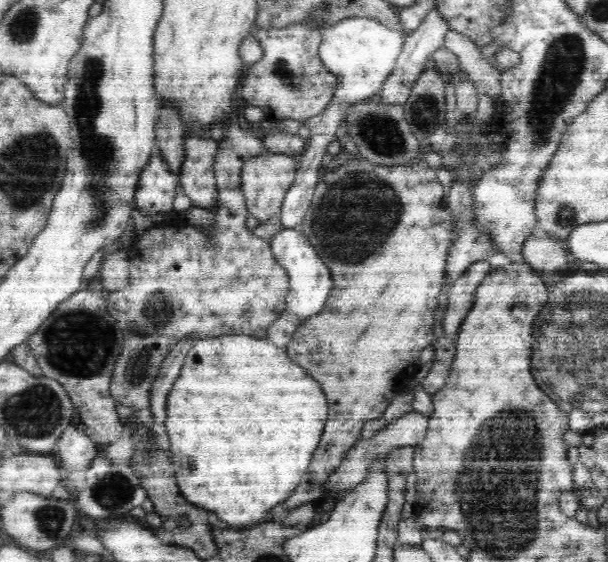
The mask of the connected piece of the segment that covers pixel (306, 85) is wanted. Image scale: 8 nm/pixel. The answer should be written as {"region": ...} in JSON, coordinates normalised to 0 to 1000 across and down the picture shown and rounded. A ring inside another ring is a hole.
{"region":[[[479,41],[467,50],[434,53],[419,43],[411,62],[426,75],[433,98],[405,121],[396,142],[395,171],[406,189],[429,192],[436,212],[449,217],[507,214],[533,199],[549,176],[556,146],[530,114],[526,52],[507,41]]]}

